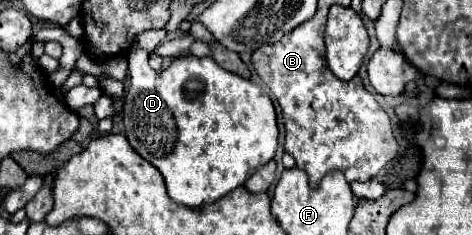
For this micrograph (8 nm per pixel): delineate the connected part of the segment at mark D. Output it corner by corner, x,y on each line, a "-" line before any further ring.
141,49
129,51
129,87
125,91
123,125
131,147
151,165
155,165
165,183
169,197
185,207
199,207
225,197
235,187
241,187
247,177
273,159
277,149
277,115
269,95
249,79
233,75
219,67
211,57
183,55
155,75
147,63
149,53

